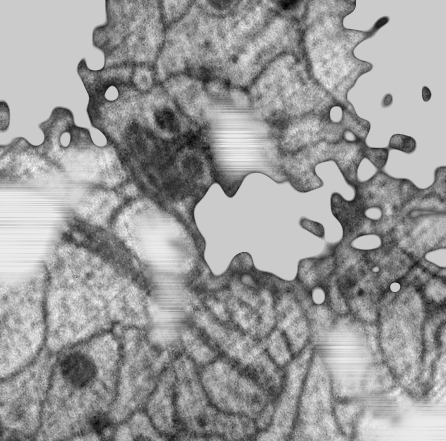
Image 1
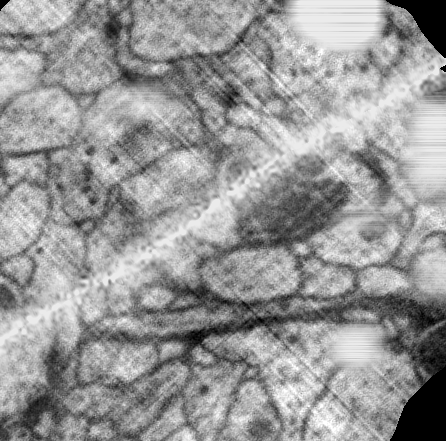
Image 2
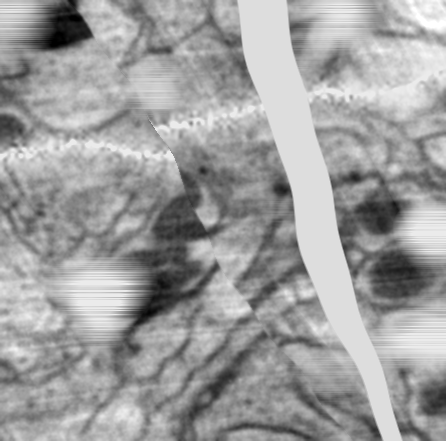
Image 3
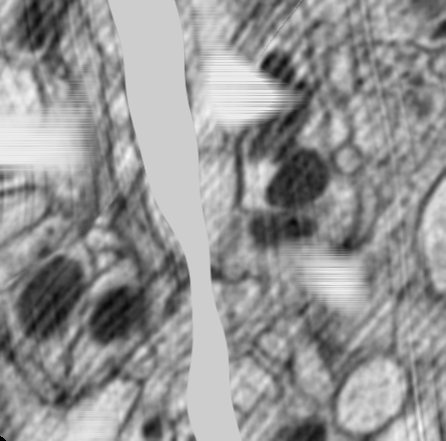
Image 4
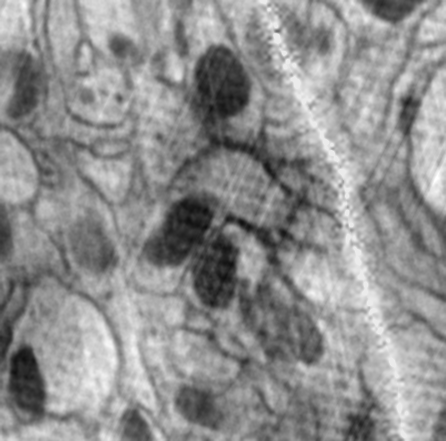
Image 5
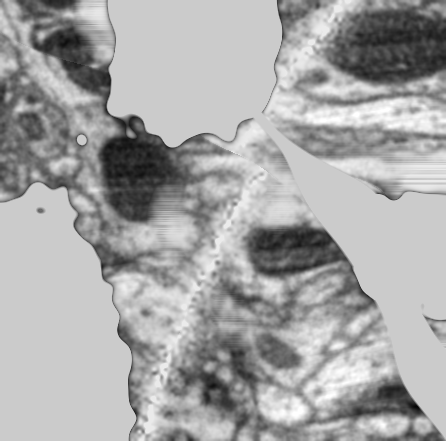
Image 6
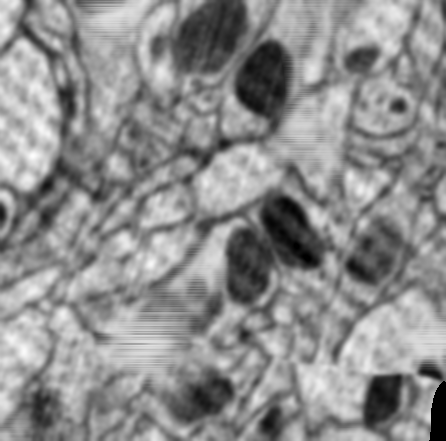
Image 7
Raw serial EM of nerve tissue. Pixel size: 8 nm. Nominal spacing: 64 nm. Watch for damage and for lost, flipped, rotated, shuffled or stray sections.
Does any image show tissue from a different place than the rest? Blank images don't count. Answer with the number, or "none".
6

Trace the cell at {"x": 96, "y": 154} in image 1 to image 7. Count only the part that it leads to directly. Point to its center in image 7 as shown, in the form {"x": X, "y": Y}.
{"x": 165, "y": 250}

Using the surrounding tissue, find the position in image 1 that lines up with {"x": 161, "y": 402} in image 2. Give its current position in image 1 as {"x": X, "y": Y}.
{"x": 177, "y": 397}

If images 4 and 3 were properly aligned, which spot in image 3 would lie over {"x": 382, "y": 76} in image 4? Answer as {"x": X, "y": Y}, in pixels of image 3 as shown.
{"x": 57, "y": 228}

